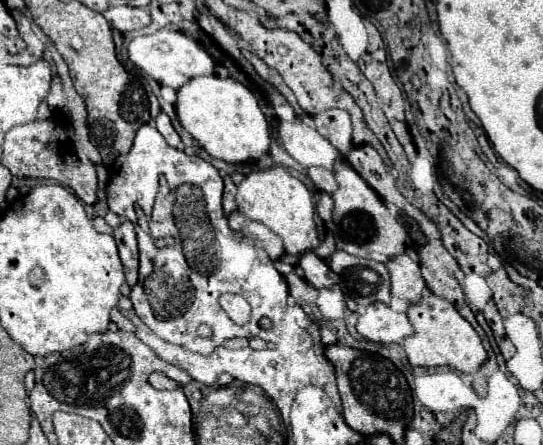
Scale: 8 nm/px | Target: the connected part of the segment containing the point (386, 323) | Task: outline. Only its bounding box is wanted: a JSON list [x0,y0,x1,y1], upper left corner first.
[356,302,412,344]

